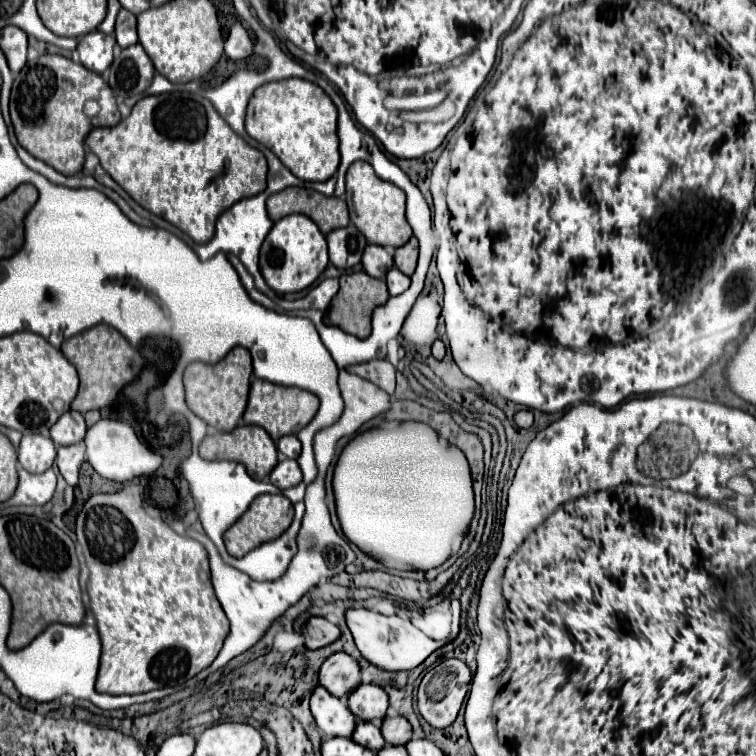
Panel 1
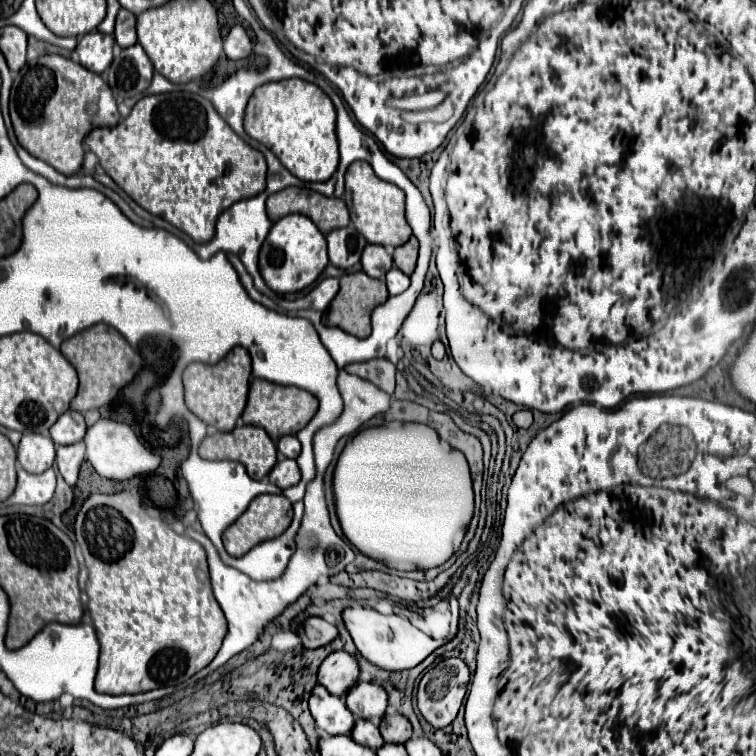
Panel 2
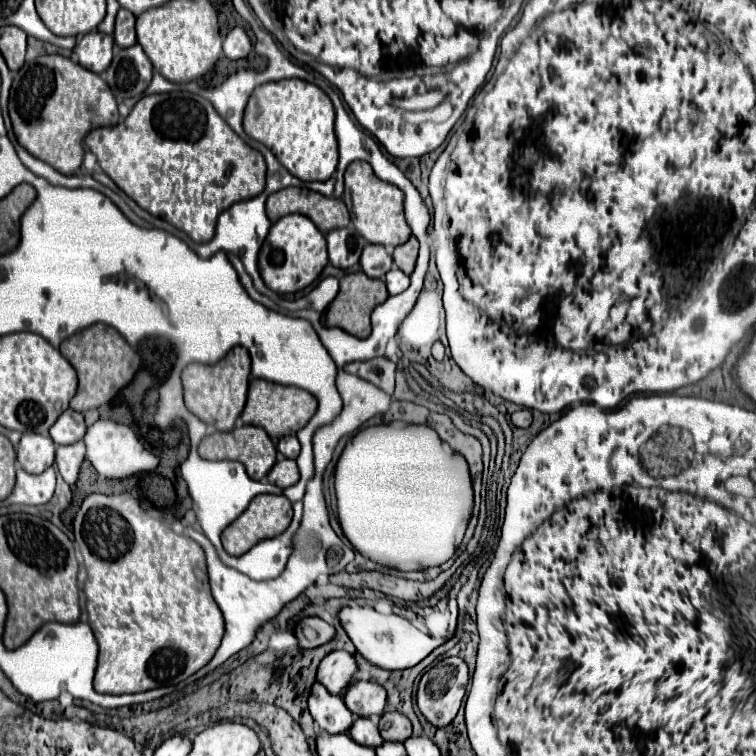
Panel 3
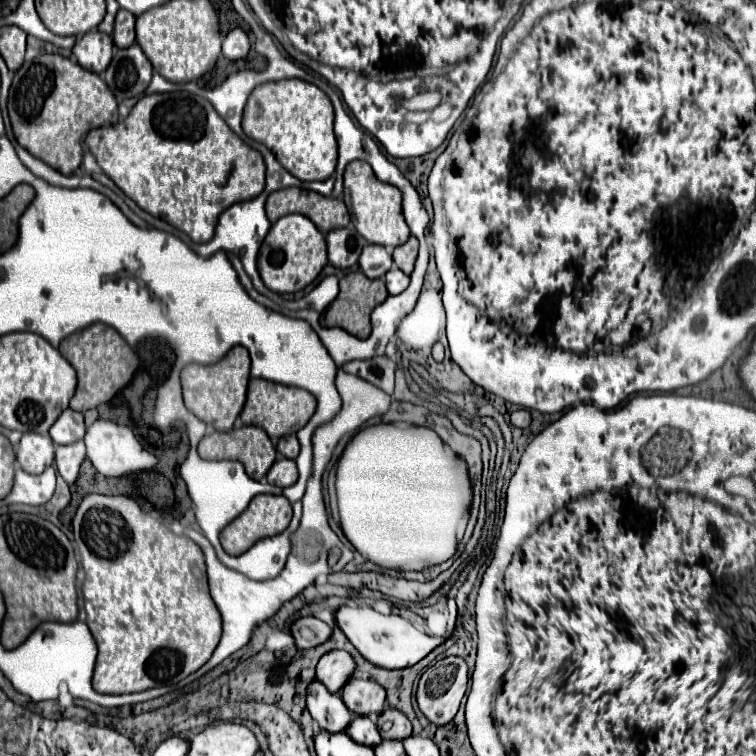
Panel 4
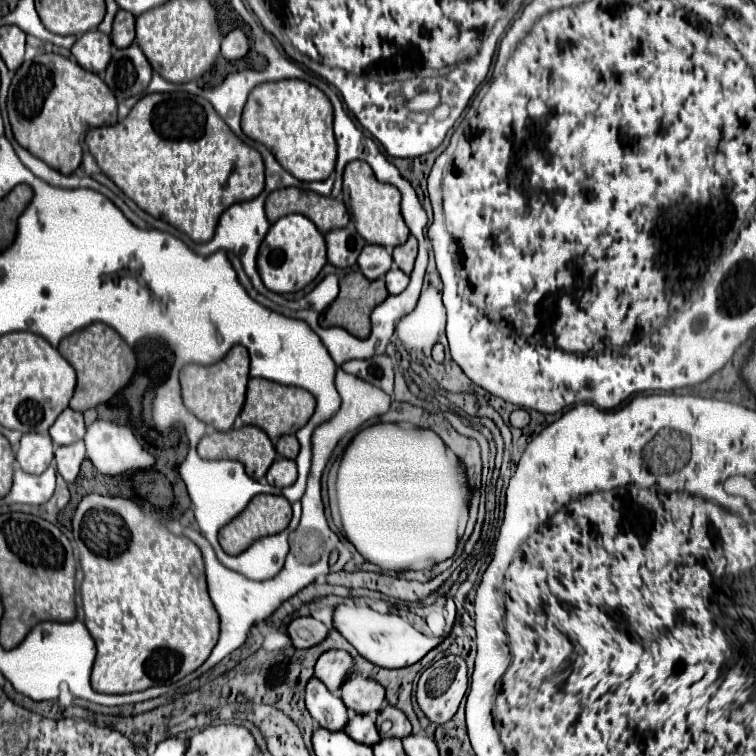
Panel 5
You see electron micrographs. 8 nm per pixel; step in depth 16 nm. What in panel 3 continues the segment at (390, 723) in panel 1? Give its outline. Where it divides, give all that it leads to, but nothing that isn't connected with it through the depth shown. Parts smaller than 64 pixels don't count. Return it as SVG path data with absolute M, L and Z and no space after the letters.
M384 712L380 722L390 722L392 726L388 730L382 732L382 738L384 740L398 740L398 742L404 742L406 738L412 736L412 724L406 720L404 714L400 712Z

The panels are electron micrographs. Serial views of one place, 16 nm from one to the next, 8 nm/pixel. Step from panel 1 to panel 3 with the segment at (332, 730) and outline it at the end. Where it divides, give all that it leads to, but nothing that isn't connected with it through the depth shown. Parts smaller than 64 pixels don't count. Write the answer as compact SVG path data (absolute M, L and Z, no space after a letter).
M320 682L310 686L308 694L308 710L316 720L318 728L328 734L344 734L348 732L354 716L348 712L342 696L328 692Z

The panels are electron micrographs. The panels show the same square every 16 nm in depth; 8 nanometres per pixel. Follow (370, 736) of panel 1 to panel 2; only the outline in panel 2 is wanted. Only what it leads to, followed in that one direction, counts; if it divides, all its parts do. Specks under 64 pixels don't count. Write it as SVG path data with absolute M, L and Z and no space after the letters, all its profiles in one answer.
M356 720L350 738L352 738L354 742L362 744L362 746L372 748L372 750L376 750L376 748L380 748L380 746L384 744L378 726L376 726L372 720Z

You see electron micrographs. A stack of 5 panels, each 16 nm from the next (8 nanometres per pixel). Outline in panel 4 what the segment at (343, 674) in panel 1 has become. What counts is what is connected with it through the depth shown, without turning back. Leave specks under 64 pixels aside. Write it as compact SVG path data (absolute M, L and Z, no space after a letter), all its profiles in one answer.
M330 650L316 664L316 678L330 692L338 692L352 674L354 674L354 660L346 650Z

